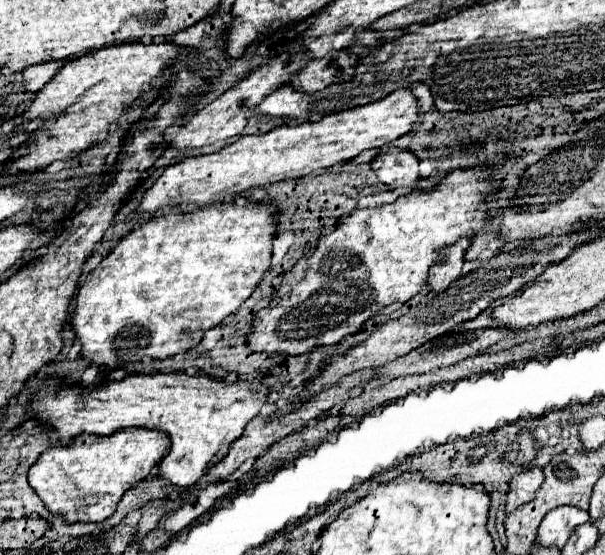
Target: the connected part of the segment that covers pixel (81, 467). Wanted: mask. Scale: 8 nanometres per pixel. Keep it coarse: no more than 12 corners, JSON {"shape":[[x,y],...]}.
{"shape":[[81,433],[41,453],[29,485],[67,523],[105,521],[167,435]]}

